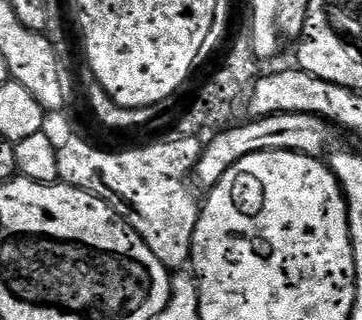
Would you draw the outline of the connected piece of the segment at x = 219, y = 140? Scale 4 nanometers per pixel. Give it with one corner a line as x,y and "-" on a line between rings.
276,113
248,120
242,125
230,124
222,130
214,132
208,138
210,141
204,142
195,170
196,184
198,181
203,187
202,190
214,189
219,183
219,179
223,179
223,175
227,175
227,171
231,171
231,167
235,163
239,163
239,159
243,159
247,155
255,155
259,151
291,151
292,153
302,153
308,157
320,158
330,148
330,146
328,147
329,132
331,132
329,122
310,113

